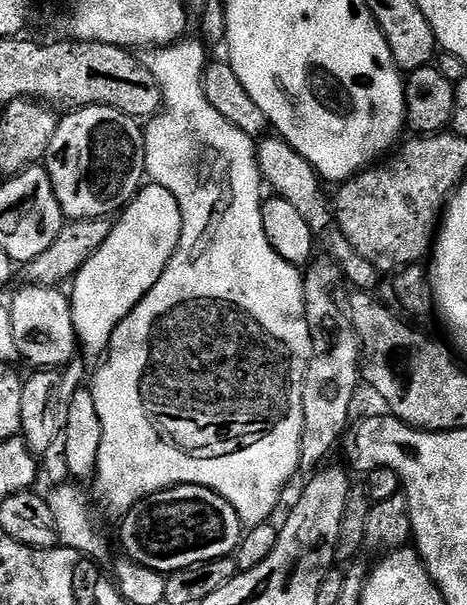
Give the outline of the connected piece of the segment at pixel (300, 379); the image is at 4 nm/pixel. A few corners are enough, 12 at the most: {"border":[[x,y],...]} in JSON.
{"border":[[208,49],[144,57],[164,275],[92,392],[117,515],[161,489],[265,525],[302,464],[303,274]]}

